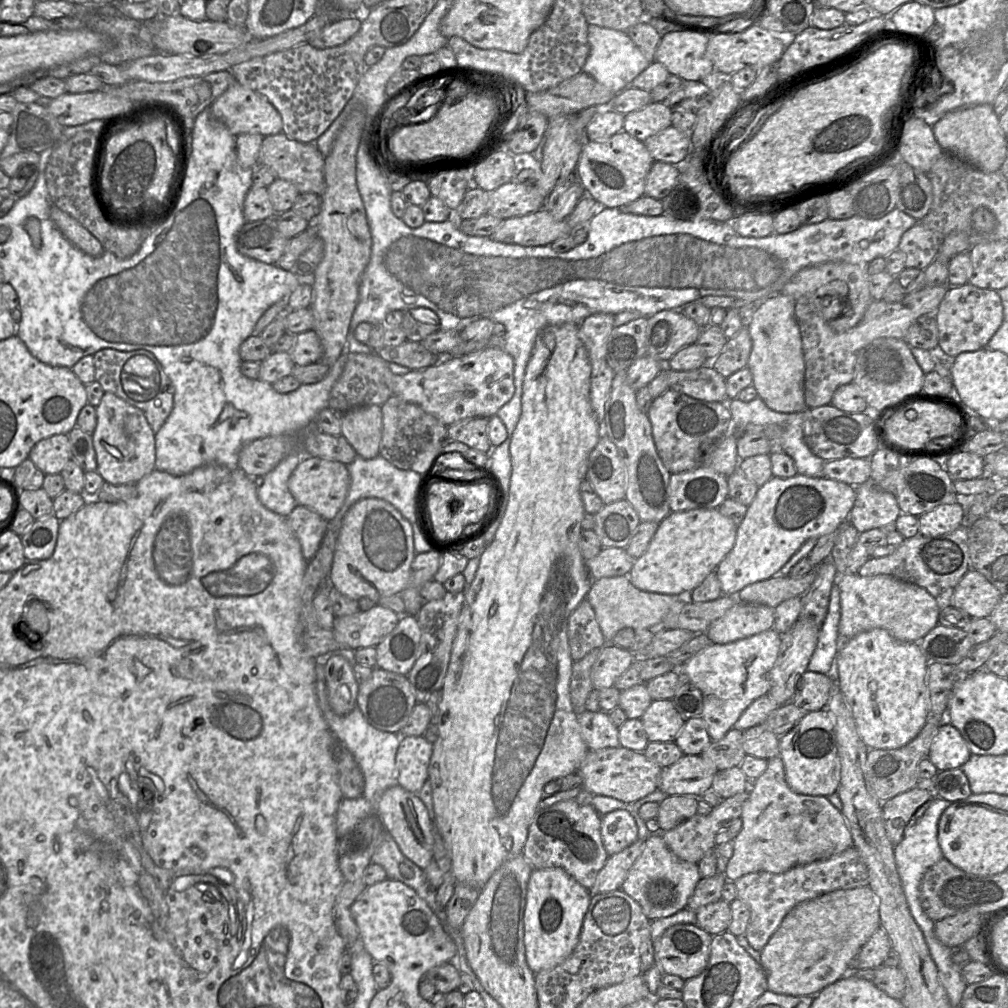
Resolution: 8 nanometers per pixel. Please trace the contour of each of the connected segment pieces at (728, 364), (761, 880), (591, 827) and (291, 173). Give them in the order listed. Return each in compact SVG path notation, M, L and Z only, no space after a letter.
M743 326L738 333L728 339L720 354L709 364L721 376L728 378L736 371L745 368L752 350L752 340L747 326Z
M852 846L831 858L798 865L783 873L753 872L733 882L737 887L737 898L744 901L751 912L746 938L755 950L761 952L796 905L836 890L868 886L869 874L860 853Z
M574 799L538 810L529 825L523 855L533 869L562 868L589 890L609 857L601 837L601 815L591 804L579 805Z
M281 132L264 137L257 165L268 166L277 178L291 182L300 193L312 192L322 195L326 187L324 164L325 156L314 143L303 143L291 139L284 132Z

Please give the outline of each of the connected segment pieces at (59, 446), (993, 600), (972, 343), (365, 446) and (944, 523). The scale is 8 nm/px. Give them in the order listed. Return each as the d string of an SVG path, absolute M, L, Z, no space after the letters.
M56 434L37 442L28 458L45 475L60 474L72 459L71 445L67 434Z
M969 569L954 589L951 606L966 612L971 618L986 618L992 613L1001 597L1000 591L980 572Z
M970 283L950 287L936 311L939 347L952 357L985 348L1003 319L1003 305L997 291Z
M368 405L340 414L343 437L358 456L373 459L380 453L383 420L380 405Z
M959 501L942 504L918 517L919 533L923 536L937 537L956 530L964 524L964 504Z

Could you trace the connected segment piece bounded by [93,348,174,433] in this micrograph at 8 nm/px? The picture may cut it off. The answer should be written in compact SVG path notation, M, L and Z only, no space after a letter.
M104 348L94 355L95 380L104 392L110 392L139 408L156 433L173 409L174 388L157 358L147 350L119 351Z

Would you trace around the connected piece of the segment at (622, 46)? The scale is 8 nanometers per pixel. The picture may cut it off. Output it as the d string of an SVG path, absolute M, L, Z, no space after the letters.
M592 24L588 26L588 42L589 55L582 71L592 76L614 93L619 93L631 86L632 81L652 62L623 31Z

